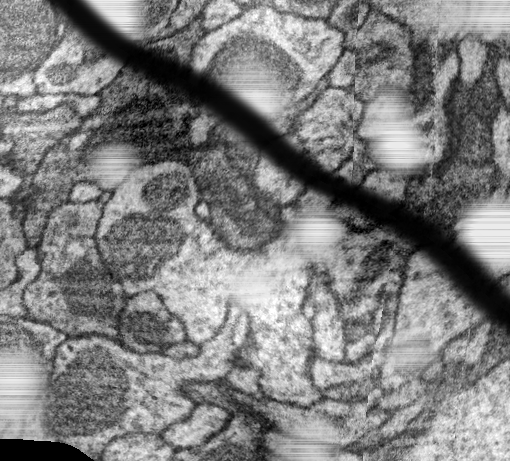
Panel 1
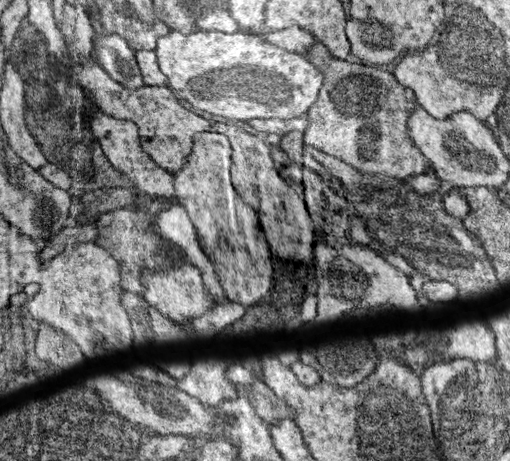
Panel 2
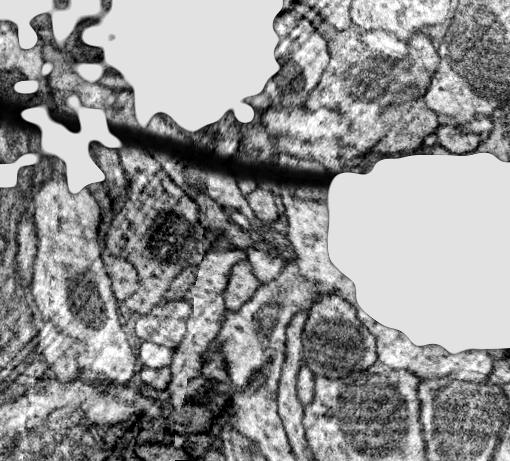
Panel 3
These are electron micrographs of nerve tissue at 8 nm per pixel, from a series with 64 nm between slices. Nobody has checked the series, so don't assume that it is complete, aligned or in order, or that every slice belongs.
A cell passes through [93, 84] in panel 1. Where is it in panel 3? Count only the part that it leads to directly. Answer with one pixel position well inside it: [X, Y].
[458, 142]

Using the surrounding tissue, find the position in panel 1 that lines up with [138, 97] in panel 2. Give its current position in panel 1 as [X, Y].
[364, 143]

